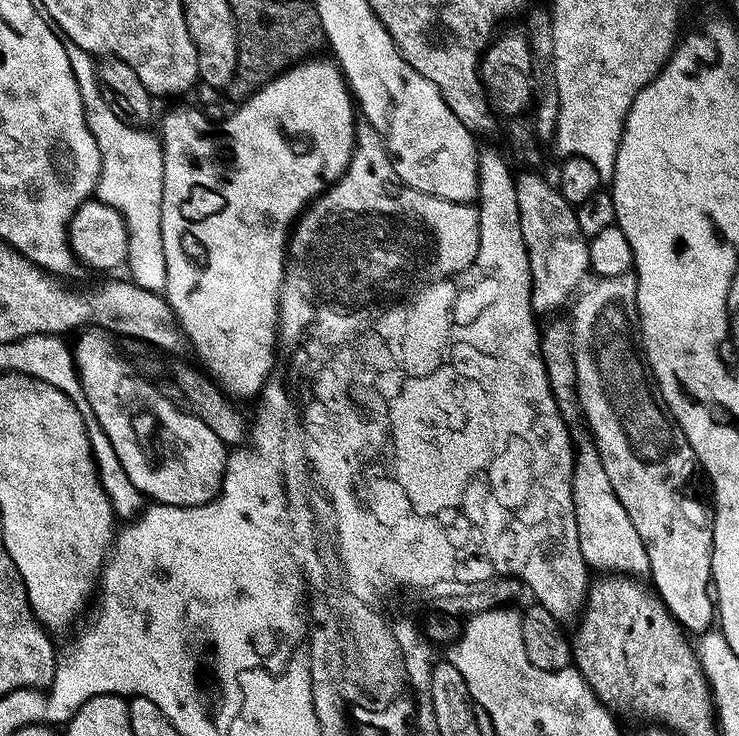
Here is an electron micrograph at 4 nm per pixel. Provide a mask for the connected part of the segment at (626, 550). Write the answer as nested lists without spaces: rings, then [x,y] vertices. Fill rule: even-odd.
[[[592,458],[585,464],[575,465],[572,474],[572,512],[576,516],[580,553],[585,564],[593,569],[604,568],[600,570],[608,574],[633,574],[638,578],[648,572],[648,555],[642,538],[638,538],[638,530],[634,530],[622,502],[616,496],[610,474],[599,459]]]

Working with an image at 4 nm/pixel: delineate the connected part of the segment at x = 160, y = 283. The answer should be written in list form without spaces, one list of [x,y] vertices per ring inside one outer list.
[[[81,69],[77,73],[77,80],[82,94],[84,117],[101,156],[96,198],[124,216],[128,232],[126,269],[130,272],[129,279],[139,288],[163,293],[168,285],[161,232],[163,145],[157,135],[152,136],[146,132],[147,129],[126,122],[113,108],[97,85],[93,69]]]

